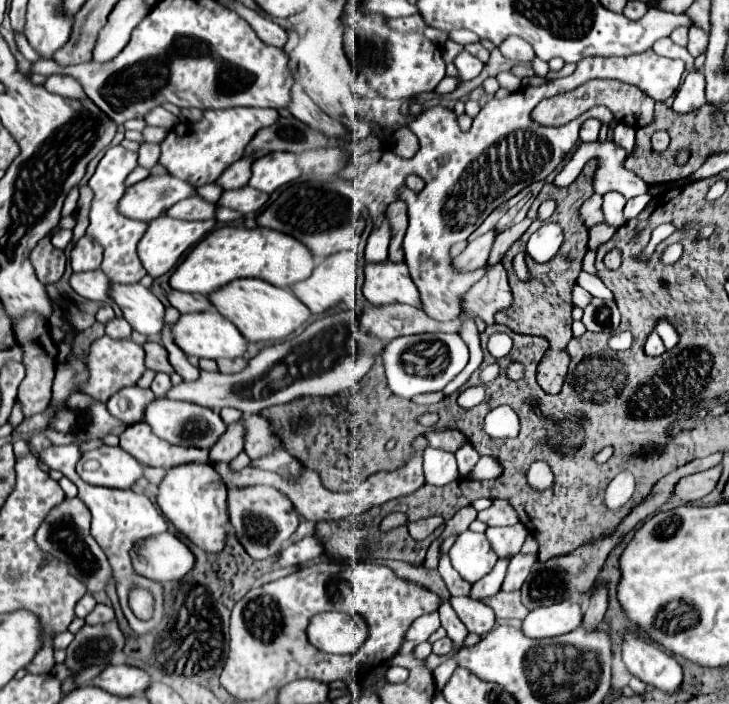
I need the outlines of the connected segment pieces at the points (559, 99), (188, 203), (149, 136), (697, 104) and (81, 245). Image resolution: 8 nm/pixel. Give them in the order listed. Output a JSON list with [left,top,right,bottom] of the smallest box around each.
[[532,79,656,127],[166,195,216,221],[142,127,168,143],[672,71,704,113],[70,237,102,273]]

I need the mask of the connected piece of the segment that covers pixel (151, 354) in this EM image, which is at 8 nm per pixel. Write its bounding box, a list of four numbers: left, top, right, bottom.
[144,343,172,373]

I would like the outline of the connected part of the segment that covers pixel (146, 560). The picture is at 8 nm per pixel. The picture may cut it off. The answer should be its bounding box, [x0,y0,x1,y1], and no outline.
[130,531,196,583]

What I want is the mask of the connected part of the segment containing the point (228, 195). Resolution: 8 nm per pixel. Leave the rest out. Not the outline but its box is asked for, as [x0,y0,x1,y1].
[218,187,268,215]

